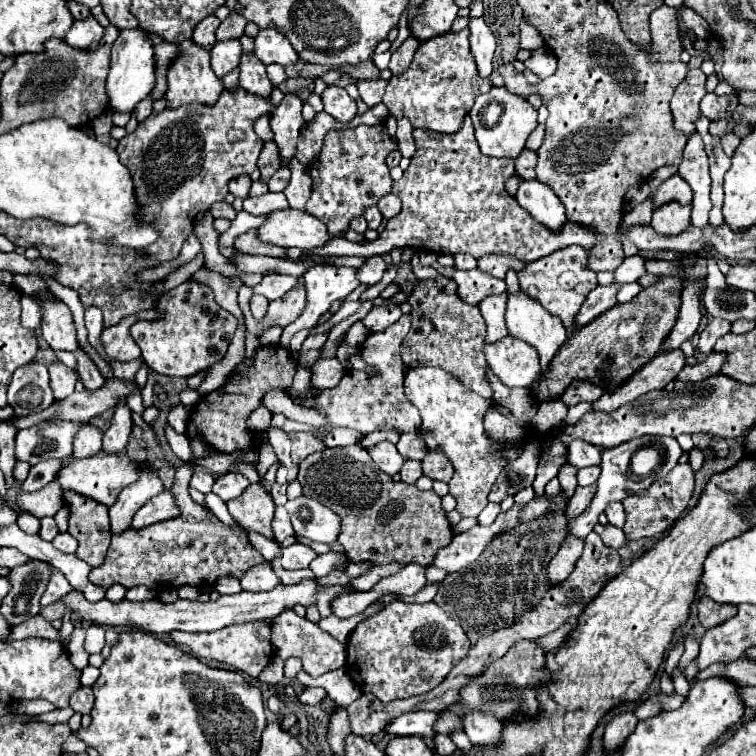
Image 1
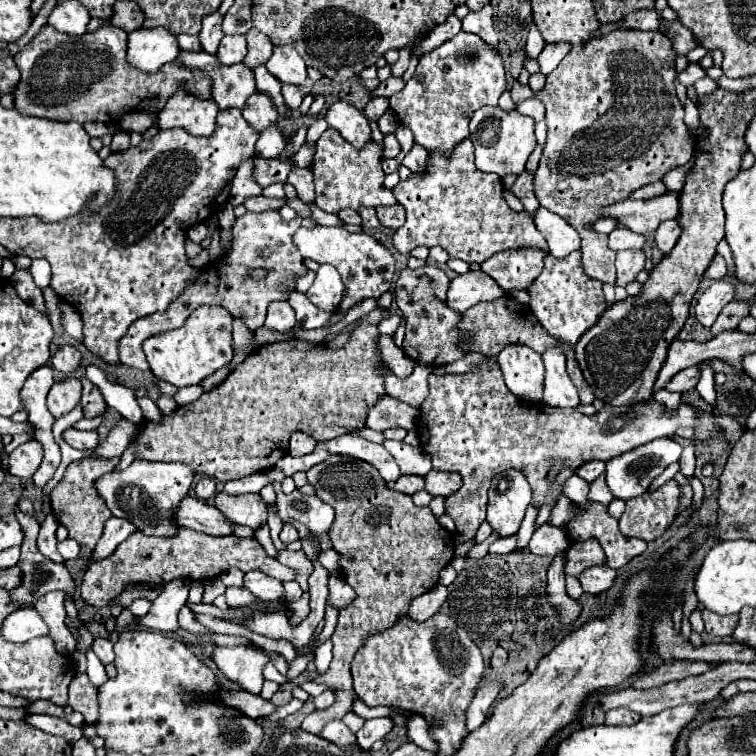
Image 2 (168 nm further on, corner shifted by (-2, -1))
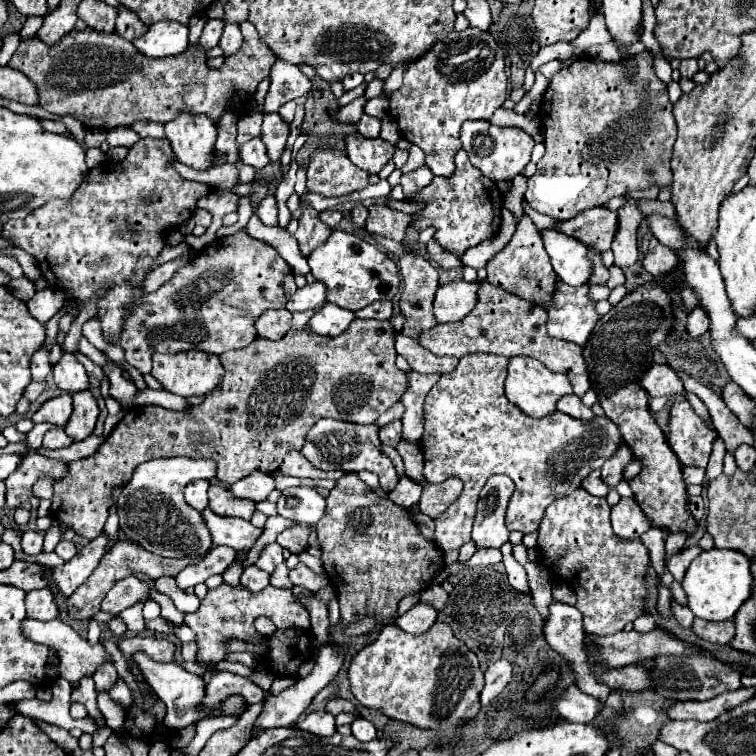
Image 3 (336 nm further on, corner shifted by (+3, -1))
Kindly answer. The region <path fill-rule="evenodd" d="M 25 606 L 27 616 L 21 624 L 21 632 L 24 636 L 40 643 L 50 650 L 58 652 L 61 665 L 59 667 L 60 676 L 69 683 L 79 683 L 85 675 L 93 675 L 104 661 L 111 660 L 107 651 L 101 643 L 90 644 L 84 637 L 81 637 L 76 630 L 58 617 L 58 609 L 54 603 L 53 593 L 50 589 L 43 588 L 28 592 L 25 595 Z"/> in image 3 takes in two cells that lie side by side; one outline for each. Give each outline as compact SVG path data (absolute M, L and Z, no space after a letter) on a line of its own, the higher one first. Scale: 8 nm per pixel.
M48 588L28 592L25 595L25 606L27 616L32 620L49 621L59 615L53 593Z
M26 616L21 624L21 632L24 636L40 643L50 650L58 652L61 665L59 667L60 676L66 679L69 683L79 683L85 675L93 675L95 670L99 668L104 661L111 660L107 651L101 643L90 644L84 637L81 637L76 630L61 619L51 619L49 621L32 620L31 617Z

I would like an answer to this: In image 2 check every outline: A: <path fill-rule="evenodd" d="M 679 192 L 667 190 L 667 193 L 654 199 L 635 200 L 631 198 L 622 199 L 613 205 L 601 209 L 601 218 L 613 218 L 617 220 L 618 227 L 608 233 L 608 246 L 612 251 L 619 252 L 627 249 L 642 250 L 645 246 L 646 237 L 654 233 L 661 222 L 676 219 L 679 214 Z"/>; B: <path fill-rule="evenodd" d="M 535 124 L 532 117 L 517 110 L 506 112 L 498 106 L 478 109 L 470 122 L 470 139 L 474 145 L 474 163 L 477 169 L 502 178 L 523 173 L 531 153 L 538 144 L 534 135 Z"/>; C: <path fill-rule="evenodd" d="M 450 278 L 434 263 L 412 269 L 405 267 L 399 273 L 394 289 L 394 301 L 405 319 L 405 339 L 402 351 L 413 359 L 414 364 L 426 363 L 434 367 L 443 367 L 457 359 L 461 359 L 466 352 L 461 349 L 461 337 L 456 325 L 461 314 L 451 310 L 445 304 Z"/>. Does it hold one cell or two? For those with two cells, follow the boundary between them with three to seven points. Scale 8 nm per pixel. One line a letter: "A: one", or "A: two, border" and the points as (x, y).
A: two, border (618, 226), (624, 226), (643, 236)
B: one
C: one

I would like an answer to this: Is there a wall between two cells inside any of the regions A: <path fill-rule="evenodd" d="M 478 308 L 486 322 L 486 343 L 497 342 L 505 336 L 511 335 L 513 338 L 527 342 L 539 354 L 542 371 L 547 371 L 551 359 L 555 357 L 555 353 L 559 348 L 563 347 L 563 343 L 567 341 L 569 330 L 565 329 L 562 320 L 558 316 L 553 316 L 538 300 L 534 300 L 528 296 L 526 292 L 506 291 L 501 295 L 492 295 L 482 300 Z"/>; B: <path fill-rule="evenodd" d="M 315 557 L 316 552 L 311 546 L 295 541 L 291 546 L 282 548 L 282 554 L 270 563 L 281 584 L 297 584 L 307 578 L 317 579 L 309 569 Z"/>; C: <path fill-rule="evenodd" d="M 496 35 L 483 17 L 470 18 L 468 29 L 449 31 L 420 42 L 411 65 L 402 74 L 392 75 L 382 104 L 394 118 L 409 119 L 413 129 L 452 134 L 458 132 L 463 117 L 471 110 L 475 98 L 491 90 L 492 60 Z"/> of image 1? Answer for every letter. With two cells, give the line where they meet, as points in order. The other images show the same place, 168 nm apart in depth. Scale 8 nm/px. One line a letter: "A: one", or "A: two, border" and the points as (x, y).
A: two, border (506, 293), (504, 321), (508, 334)
B: two, border (282, 554), (280, 556), (280, 564), (285, 570), (308, 568)
C: two, border (468, 29), (467, 42), (470, 54), (474, 60), (475, 75), (479, 79), (489, 80)

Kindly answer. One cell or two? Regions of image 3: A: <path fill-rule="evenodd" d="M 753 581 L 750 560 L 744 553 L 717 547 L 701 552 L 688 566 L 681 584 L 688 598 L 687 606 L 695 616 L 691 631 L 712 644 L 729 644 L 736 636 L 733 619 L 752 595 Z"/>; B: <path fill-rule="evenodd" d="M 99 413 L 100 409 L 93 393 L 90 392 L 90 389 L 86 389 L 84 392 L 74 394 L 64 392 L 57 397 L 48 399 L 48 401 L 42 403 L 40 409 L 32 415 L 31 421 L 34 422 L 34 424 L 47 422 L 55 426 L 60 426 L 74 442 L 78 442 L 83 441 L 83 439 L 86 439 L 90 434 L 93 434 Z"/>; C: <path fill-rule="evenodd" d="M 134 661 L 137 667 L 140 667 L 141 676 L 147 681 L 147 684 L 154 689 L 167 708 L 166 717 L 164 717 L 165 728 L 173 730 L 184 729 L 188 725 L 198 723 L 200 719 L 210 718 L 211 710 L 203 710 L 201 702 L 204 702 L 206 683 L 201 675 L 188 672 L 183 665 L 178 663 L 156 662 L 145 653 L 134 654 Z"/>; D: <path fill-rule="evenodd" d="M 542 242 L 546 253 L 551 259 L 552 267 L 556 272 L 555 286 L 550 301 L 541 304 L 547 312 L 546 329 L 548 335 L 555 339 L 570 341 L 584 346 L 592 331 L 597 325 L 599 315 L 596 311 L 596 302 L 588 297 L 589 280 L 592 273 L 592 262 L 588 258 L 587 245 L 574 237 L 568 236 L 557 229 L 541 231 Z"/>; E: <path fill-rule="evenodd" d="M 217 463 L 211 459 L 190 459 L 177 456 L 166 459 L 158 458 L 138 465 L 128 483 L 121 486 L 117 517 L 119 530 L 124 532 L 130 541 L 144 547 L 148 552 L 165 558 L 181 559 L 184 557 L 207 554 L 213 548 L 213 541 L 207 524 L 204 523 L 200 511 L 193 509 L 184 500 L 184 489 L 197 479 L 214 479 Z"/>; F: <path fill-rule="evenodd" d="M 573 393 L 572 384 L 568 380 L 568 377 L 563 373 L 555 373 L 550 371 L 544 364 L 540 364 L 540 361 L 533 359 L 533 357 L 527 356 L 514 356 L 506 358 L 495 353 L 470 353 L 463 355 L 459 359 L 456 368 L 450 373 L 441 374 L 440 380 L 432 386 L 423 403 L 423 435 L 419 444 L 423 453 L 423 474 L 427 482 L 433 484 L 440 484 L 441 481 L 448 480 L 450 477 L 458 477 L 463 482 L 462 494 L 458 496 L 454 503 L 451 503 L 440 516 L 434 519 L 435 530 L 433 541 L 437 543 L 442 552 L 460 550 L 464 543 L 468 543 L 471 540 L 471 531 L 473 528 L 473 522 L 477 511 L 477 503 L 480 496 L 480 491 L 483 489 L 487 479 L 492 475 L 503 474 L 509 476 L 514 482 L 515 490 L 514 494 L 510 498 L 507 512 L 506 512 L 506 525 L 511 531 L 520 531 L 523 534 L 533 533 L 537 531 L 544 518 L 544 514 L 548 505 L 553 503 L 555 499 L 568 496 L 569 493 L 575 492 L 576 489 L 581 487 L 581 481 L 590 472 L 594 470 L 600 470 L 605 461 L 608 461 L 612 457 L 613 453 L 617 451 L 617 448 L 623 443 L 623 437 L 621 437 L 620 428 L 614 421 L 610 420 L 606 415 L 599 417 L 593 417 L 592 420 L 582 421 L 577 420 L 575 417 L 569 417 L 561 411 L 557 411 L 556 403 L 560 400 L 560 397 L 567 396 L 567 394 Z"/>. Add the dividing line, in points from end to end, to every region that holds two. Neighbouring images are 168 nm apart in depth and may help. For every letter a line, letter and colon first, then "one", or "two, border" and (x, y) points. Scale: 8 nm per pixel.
A: two, border (695, 617), (697, 616), (705, 620), (732, 620)
B: two, border (72, 394), (72, 410), (63, 427)
C: one
D: two, border (556, 277), (573, 287), (577, 287), (580, 284), (588, 284)
E: one
F: two, border (509, 358), (504, 379), (505, 396), (523, 412), (531, 416), (543, 416), (556, 410)

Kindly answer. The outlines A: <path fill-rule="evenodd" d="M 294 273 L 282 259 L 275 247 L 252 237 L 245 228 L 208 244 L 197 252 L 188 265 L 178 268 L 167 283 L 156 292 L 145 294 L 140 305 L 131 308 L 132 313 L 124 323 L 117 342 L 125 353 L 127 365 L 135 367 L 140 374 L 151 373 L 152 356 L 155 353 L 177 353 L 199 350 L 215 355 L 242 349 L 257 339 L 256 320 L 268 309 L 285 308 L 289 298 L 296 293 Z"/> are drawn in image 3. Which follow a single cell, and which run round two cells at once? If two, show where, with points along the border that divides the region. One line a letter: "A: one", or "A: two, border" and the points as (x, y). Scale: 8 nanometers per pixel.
A: one

